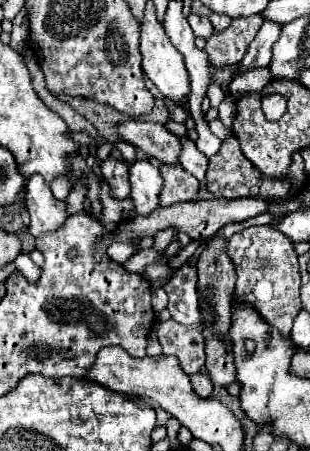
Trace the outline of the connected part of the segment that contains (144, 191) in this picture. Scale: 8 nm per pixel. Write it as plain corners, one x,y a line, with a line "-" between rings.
143,159
131,163
129,183
131,183
131,199
135,203
137,215
149,215
153,209
157,209
163,179
159,169
151,161

